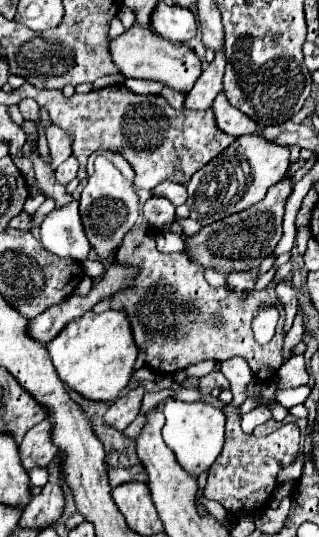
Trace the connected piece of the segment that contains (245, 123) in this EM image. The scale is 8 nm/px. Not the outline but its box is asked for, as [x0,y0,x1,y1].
[213,92,257,136]

